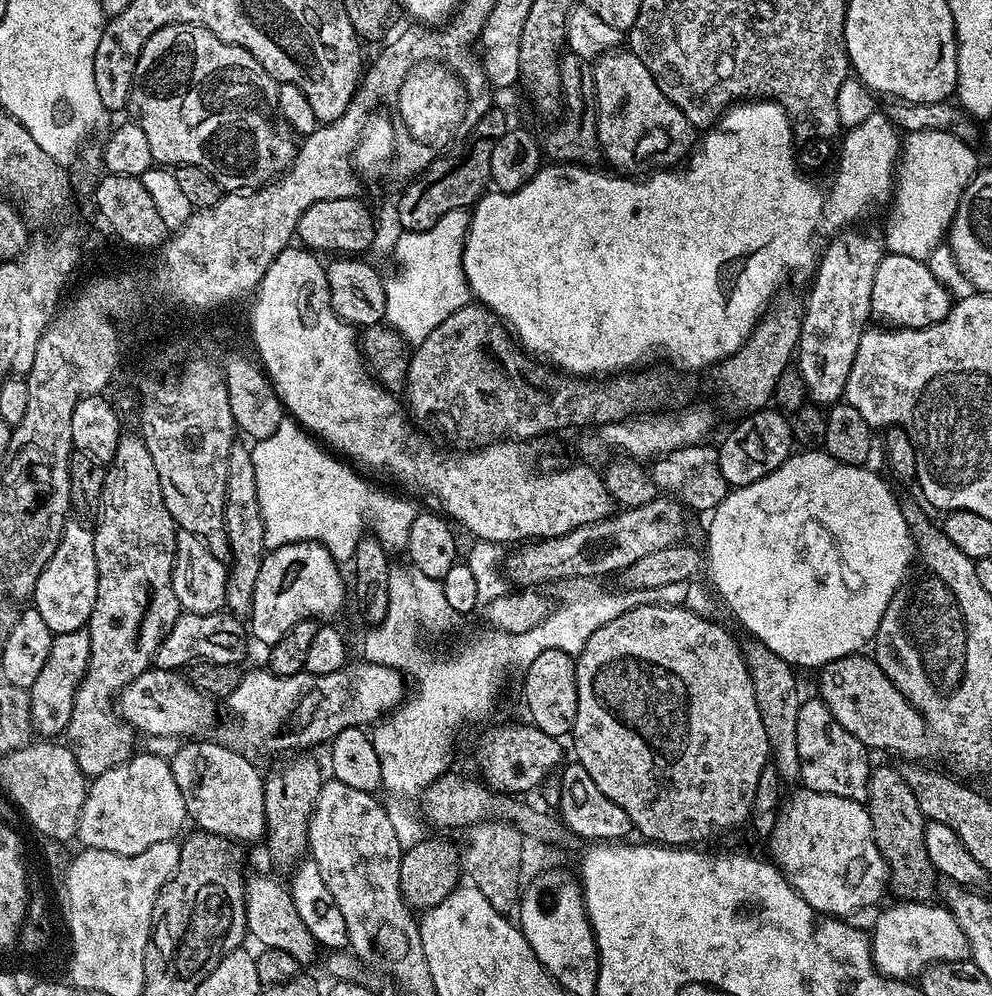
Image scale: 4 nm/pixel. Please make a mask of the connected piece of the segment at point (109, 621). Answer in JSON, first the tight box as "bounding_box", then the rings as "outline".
{"bounding_box":[66,435,182,778],"outline":[[[121,435],[118,450],[114,450],[111,465],[104,473],[100,504],[100,521],[94,524],[92,534],[94,558],[98,562],[98,598],[86,625],[90,634],[90,662],[76,691],[74,710],[66,733],[74,758],[88,778],[106,774],[106,770],[134,755],[133,729],[118,718],[114,711],[114,701],[140,674],[153,667],[161,642],[182,611],[172,585],[172,559],[176,557],[178,526],[170,510],[166,510],[166,502],[162,498],[162,482],[158,482],[158,470],[154,470],[154,458],[150,450],[146,450],[143,436]]]}

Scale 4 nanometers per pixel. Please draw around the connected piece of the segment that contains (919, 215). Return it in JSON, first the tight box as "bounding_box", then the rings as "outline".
{"bounding_box":[882,130,976,261],"outline":[[[922,130],[903,137],[896,186],[890,201],[892,214],[886,224],[886,238],[882,240],[887,253],[927,261],[933,250],[941,247],[958,210],[960,195],[976,177],[975,150],[973,145],[946,131]]]}

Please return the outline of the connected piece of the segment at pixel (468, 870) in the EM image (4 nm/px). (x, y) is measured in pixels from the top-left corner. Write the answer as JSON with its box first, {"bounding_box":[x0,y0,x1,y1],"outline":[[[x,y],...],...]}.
{"bounding_box":[459,819,526,917],"outline":[[[500,819],[482,821],[480,824],[474,824],[463,833],[464,846],[459,853],[459,863],[462,865],[463,875],[469,876],[471,887],[482,890],[482,895],[494,910],[498,910],[502,916],[511,917],[520,907],[520,898],[522,895],[522,880],[520,884],[520,863],[524,860],[524,844],[526,837],[514,826],[507,824]]]}

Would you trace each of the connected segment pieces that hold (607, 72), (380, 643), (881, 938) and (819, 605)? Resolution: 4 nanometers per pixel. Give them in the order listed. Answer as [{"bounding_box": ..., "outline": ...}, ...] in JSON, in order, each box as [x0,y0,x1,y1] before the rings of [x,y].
[{"bounding_box":[590,50,698,174],"outline":[[[613,50],[605,52],[590,68],[590,84],[596,87],[596,104],[594,100],[594,115],[596,117],[596,133],[603,159],[613,164],[611,167],[620,174],[636,174],[643,166],[644,160],[652,166],[676,166],[691,153],[698,140],[697,129],[692,123],[658,90],[658,82],[646,70],[646,66],[630,50]]]},{"bounding_box":[363,562,522,850],"outline":[[[410,562],[403,563],[397,568],[395,565],[388,569],[386,618],[382,618],[369,630],[368,637],[364,640],[363,659],[370,664],[381,664],[416,675],[416,693],[413,696],[411,693],[396,711],[389,712],[370,732],[372,745],[378,754],[378,766],[382,766],[383,791],[392,795],[386,800],[388,817],[394,826],[394,834],[398,834],[401,849],[405,850],[426,839],[426,820],[418,801],[436,779],[453,767],[452,747],[456,744],[460,727],[471,720],[482,719],[495,706],[496,698],[504,688],[504,679],[520,656],[520,648],[522,652],[522,644],[508,632],[488,630],[485,636],[478,637],[473,644],[466,645],[457,656],[452,656],[449,660],[424,660],[423,650],[416,645],[416,631],[419,628],[429,628],[432,632],[440,632],[451,626],[454,614],[450,610],[450,602],[446,602],[446,594],[442,594],[440,581],[422,574],[422,570],[418,570]]]},{"bounding_box":[870,901,971,980],"outline":[[[899,901],[893,905],[877,918],[870,932],[872,961],[888,979],[914,980],[931,964],[971,959],[969,939],[944,905],[929,901]]]},{"bounding_box":[706,450,916,670],"outline":[[[800,450],[788,457],[782,462],[782,466],[778,466],[778,470],[774,470],[770,474],[766,474],[766,478],[762,478],[753,484],[747,484],[741,488],[732,488],[729,491],[727,498],[719,504],[717,508],[710,514],[712,520],[708,524],[708,532],[712,537],[708,540],[708,550],[706,549],[706,574],[712,579],[712,584],[716,587],[716,592],[720,596],[724,596],[724,604],[730,611],[736,615],[736,620],[742,627],[748,631],[747,635],[753,640],[760,640],[770,650],[774,650],[774,654],[778,654],[778,658],[782,658],[788,664],[791,664],[793,669],[801,670],[800,668],[814,668],[814,670],[821,670],[828,663],[834,662],[836,659],[846,658],[847,656],[855,656],[861,650],[873,643],[876,638],[876,631],[882,622],[882,614],[886,614],[886,606],[890,606],[890,602],[894,598],[894,594],[905,583],[906,577],[904,575],[908,572],[908,567],[911,566],[912,560],[914,564],[914,557],[916,556],[916,546],[912,543],[912,531],[908,528],[908,523],[904,517],[904,510],[901,501],[896,501],[894,493],[888,489],[888,484],[876,472],[871,472],[868,466],[860,467],[858,465],[847,465],[845,462],[838,462],[829,452],[823,450]]]}]

